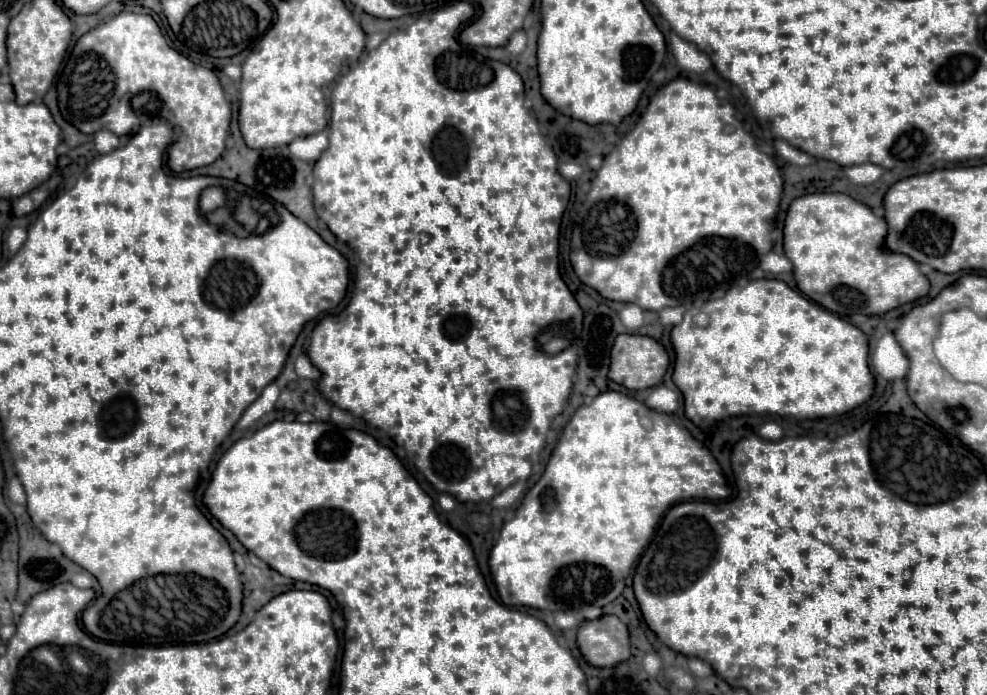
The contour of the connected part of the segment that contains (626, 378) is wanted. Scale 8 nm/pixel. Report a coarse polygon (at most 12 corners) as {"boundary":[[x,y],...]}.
{"boundary":[[620,334],[608,378],[628,390],[660,384],[668,354],[648,336]]}

